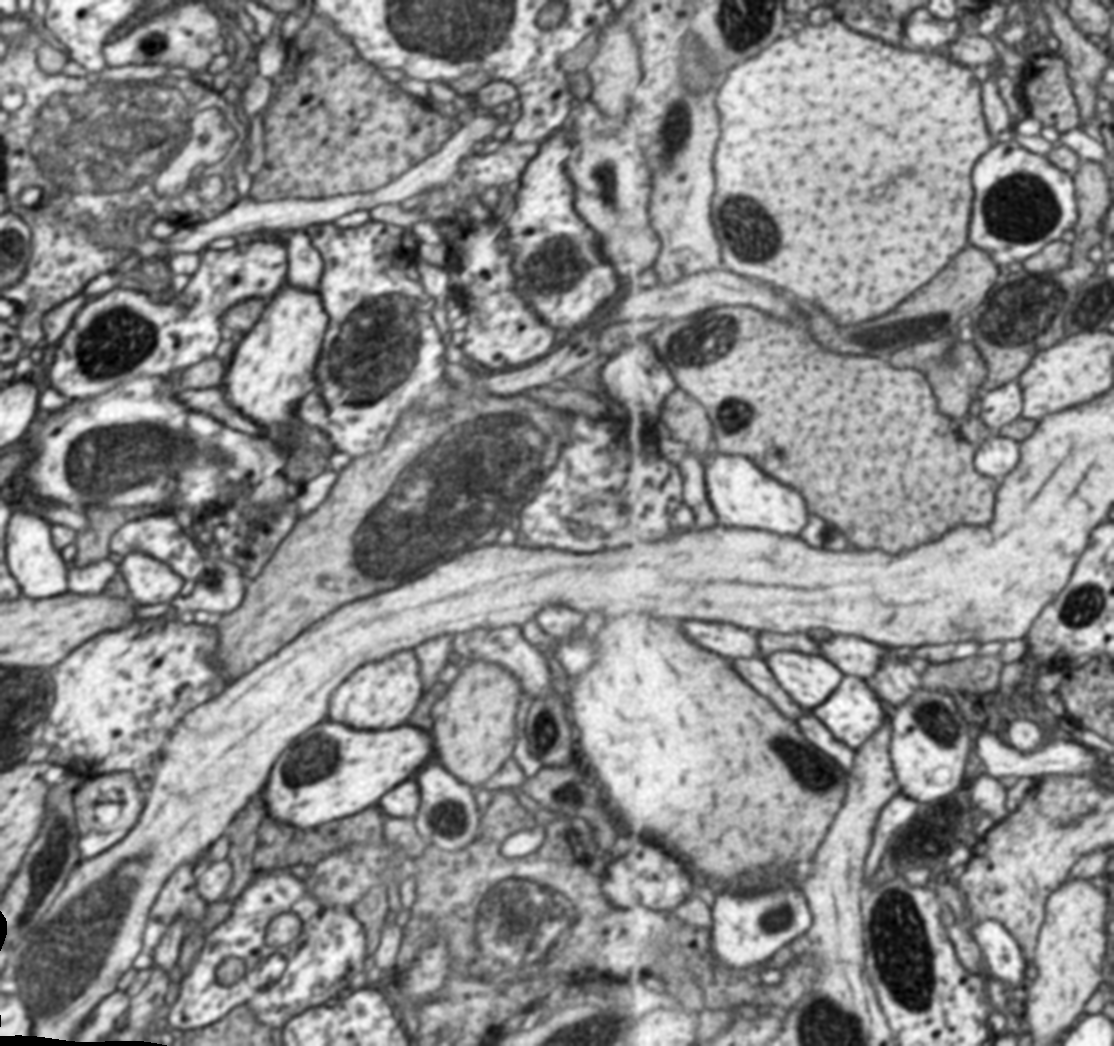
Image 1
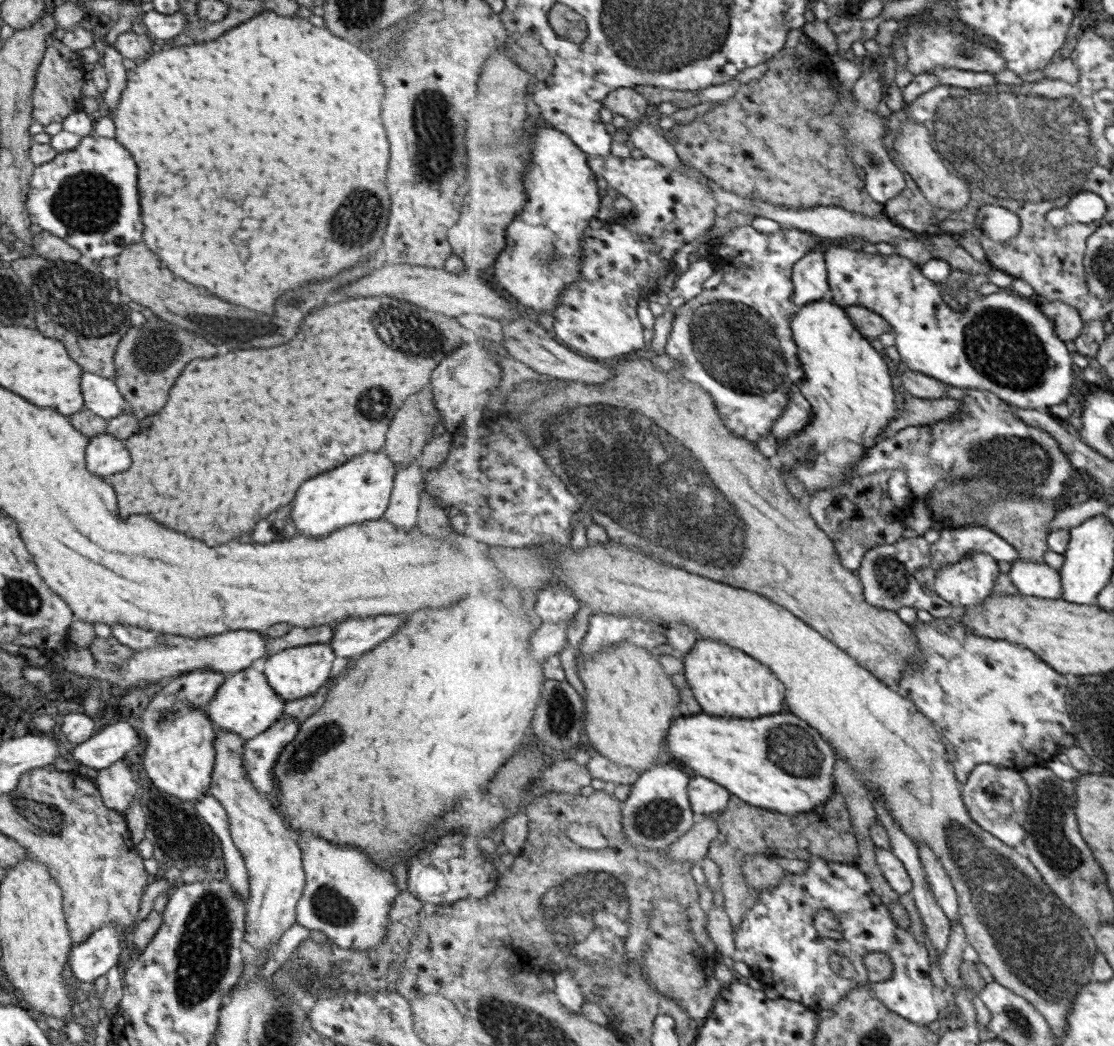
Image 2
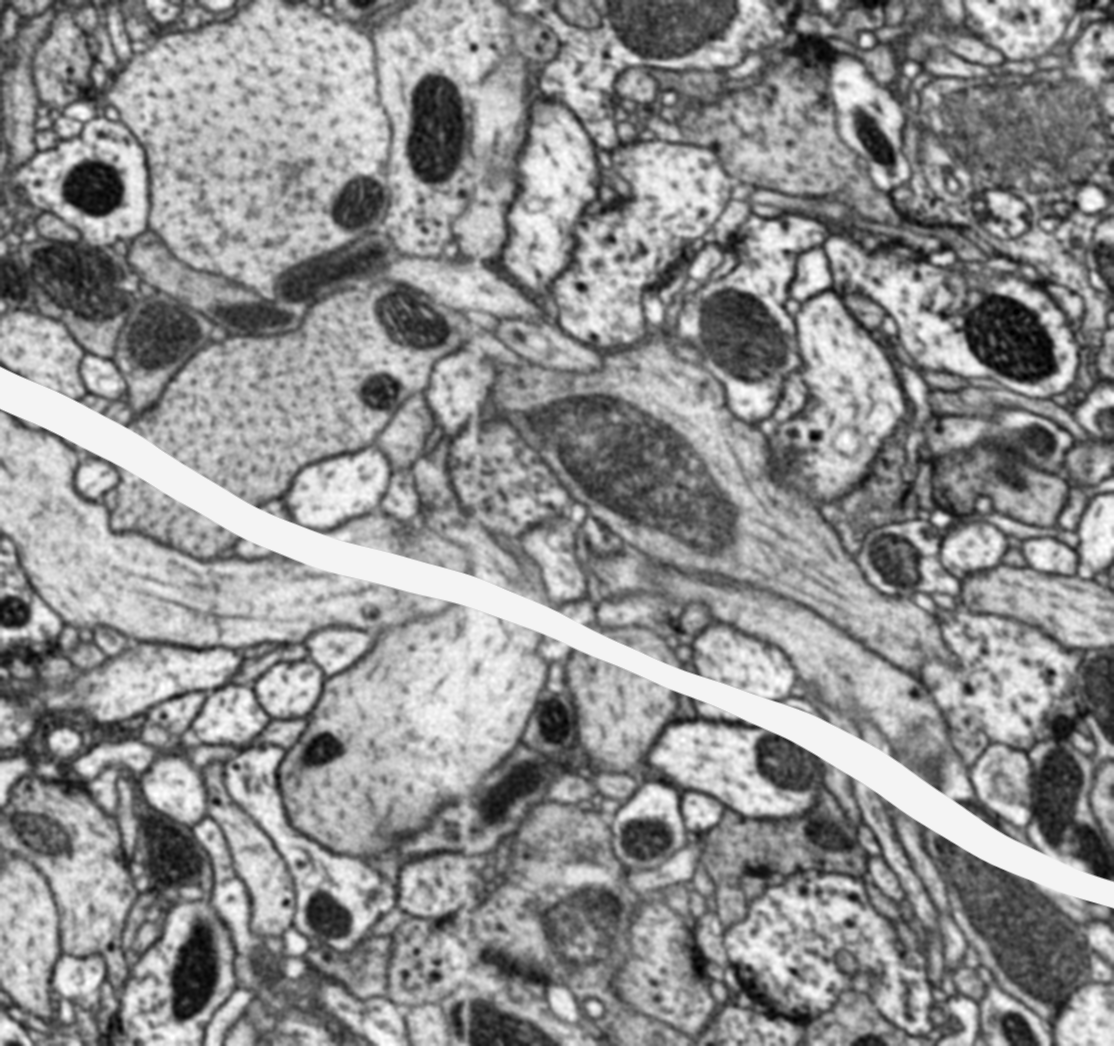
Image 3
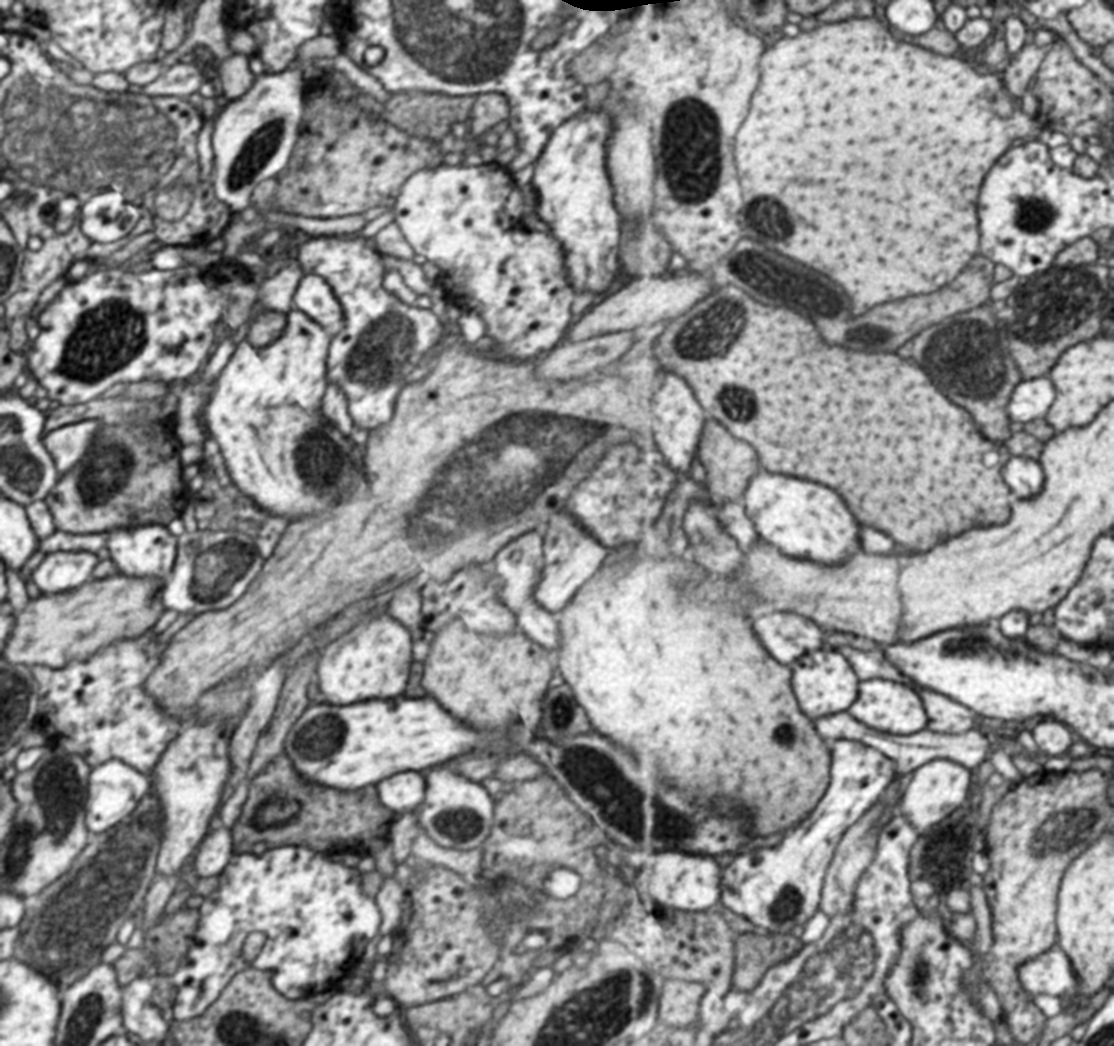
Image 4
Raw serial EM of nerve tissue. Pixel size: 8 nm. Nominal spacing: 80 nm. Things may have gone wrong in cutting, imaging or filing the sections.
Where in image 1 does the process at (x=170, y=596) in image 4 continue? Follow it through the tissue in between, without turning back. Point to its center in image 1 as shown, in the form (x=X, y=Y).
(x=218, y=586)

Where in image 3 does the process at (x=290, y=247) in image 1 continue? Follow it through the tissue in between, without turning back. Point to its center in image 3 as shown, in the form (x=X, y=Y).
(x=815, y=275)

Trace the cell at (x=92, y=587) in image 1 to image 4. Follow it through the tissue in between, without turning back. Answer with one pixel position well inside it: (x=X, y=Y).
(x=60, y=572)

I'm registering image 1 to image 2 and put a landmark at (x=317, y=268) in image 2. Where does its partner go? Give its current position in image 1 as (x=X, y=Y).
(x=790, y=275)

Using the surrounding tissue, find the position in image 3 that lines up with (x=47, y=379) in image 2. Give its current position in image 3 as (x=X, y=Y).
(x=54, y=362)

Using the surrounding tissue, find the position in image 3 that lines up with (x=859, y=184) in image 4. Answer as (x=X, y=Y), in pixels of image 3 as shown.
(x=266, y=163)

